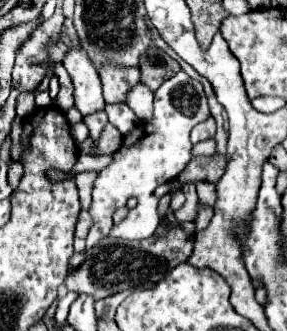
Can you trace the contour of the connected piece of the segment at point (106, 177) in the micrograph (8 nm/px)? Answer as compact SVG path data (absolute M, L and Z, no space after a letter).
M183 70L163 82L159 90L155 90L155 116L149 124L143 124L141 128L133 130L133 134L123 138L121 148L115 152L113 164L103 168L95 180L93 188L93 226L87 236L87 248L93 248L101 238L105 238L111 230L111 216L117 208L125 206L129 196L137 196L141 204L143 214L143 238L149 238L155 228L159 226L159 212L157 204L159 198L155 198L155 188L177 178L183 168L193 158L193 144L189 140L189 132L195 124L209 118L209 106L207 96L203 92L203 86L199 80L189 78Z

